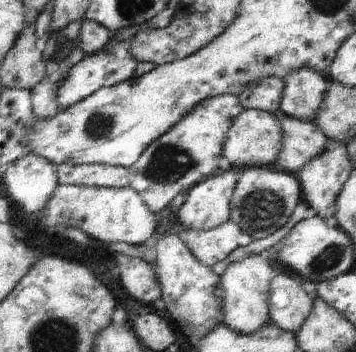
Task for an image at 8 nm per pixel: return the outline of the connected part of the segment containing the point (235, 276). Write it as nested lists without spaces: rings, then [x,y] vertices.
[[[260,255],[248,256],[246,259],[232,262],[219,277],[224,290],[223,323],[238,334],[254,334],[264,324],[270,322],[268,310],[268,292],[276,272]]]

